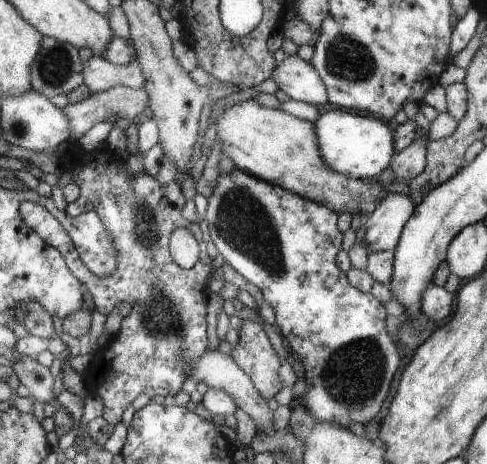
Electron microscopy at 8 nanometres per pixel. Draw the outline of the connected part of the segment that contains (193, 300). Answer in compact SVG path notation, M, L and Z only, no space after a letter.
M70 144L60 158L64 171L72 174L73 182L80 189L80 196L67 204L66 214L77 217L83 212L94 211L100 215L117 248L118 270L108 278L96 278L84 266L64 227L44 206L22 202L22 220L50 246L61 251L69 269L86 283L95 310L108 315L119 303L134 304L130 313L122 319L116 336L100 349L96 362L92 364L92 374L98 378L104 376L106 382L102 384L110 384L92 386L92 392L104 402L104 420L116 425L124 409L138 394L172 399L182 390L192 364L196 364L206 352L206 300L202 302L202 292L206 298L206 276L213 271L213 260L208 258L206 248L202 248L202 260L192 268L183 269L170 256L169 238L174 230L186 228L198 242L202 242L204 231L204 227L182 216L187 198L177 180L162 184L143 172L131 174L124 162L116 160L114 150L102 150L100 147L86 151Z

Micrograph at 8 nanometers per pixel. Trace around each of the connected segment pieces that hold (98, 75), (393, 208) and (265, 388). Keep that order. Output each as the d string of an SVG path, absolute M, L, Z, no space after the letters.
M92 56L82 67L84 84L91 94L104 92L116 86L144 88L144 74L140 70L137 58L130 64L115 65L100 56Z
M392 194L378 204L378 208L374 210L372 216L366 219L364 234L364 244L368 244L368 253L382 252L388 249L396 249L400 244L401 233L404 232L405 225L408 224L409 218L414 214L414 203L410 200L410 195Z
M241 320L238 339L230 356L248 374L254 388L264 400L274 398L282 390L282 380L278 376L280 358L274 352L270 338L264 328L254 320Z

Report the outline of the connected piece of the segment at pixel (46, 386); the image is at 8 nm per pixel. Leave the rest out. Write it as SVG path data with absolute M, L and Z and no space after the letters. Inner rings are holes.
M30 355L20 356L11 369L18 376L20 384L28 388L30 396L38 402L48 403L54 394L54 376L48 367Z

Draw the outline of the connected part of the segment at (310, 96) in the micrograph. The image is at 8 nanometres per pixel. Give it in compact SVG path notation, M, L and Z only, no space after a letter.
M297 54L286 55L271 77L278 90L292 100L318 107L328 103L329 91L326 90L321 75L310 62L302 60Z

